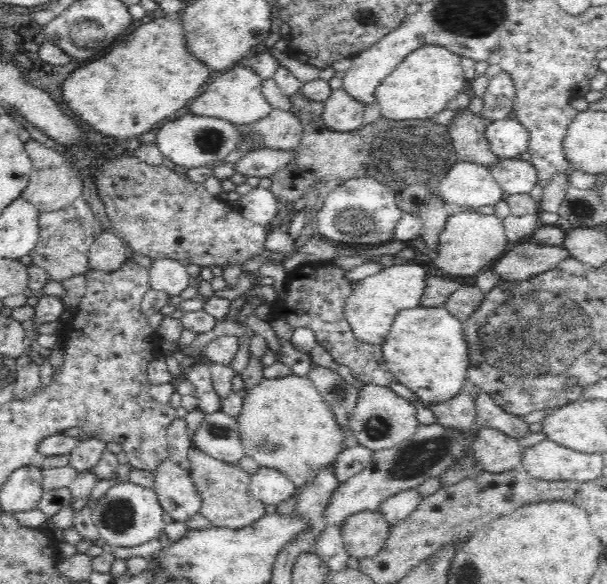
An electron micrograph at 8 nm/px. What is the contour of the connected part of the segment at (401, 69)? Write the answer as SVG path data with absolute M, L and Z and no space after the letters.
M422 45L412 51L377 86L376 103L383 118L390 120L430 120L447 108L449 101L469 82L460 64L461 57L446 47Z

